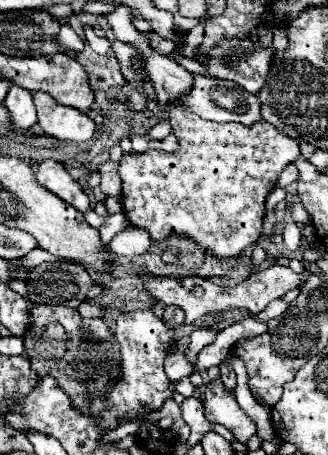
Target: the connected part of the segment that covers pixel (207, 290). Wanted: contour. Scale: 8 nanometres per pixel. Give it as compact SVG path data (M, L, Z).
M270 266L266 270L258 270L254 274L250 274L248 280L244 280L242 284L234 286L234 288L222 288L212 284L210 280L204 278L182 278L182 280L174 280L174 278L158 278L150 272L146 272L142 276L142 284L144 288L156 296L158 300L162 300L164 304L174 304L180 306L186 312L186 324L194 324L198 318L202 318L204 314L212 314L212 312L224 312L224 310L232 310L232 308L246 308L252 316L262 312L274 298L282 298L288 290L300 286L306 278L310 276L308 270L304 270L302 274L292 272L290 268L282 268L282 266Z

